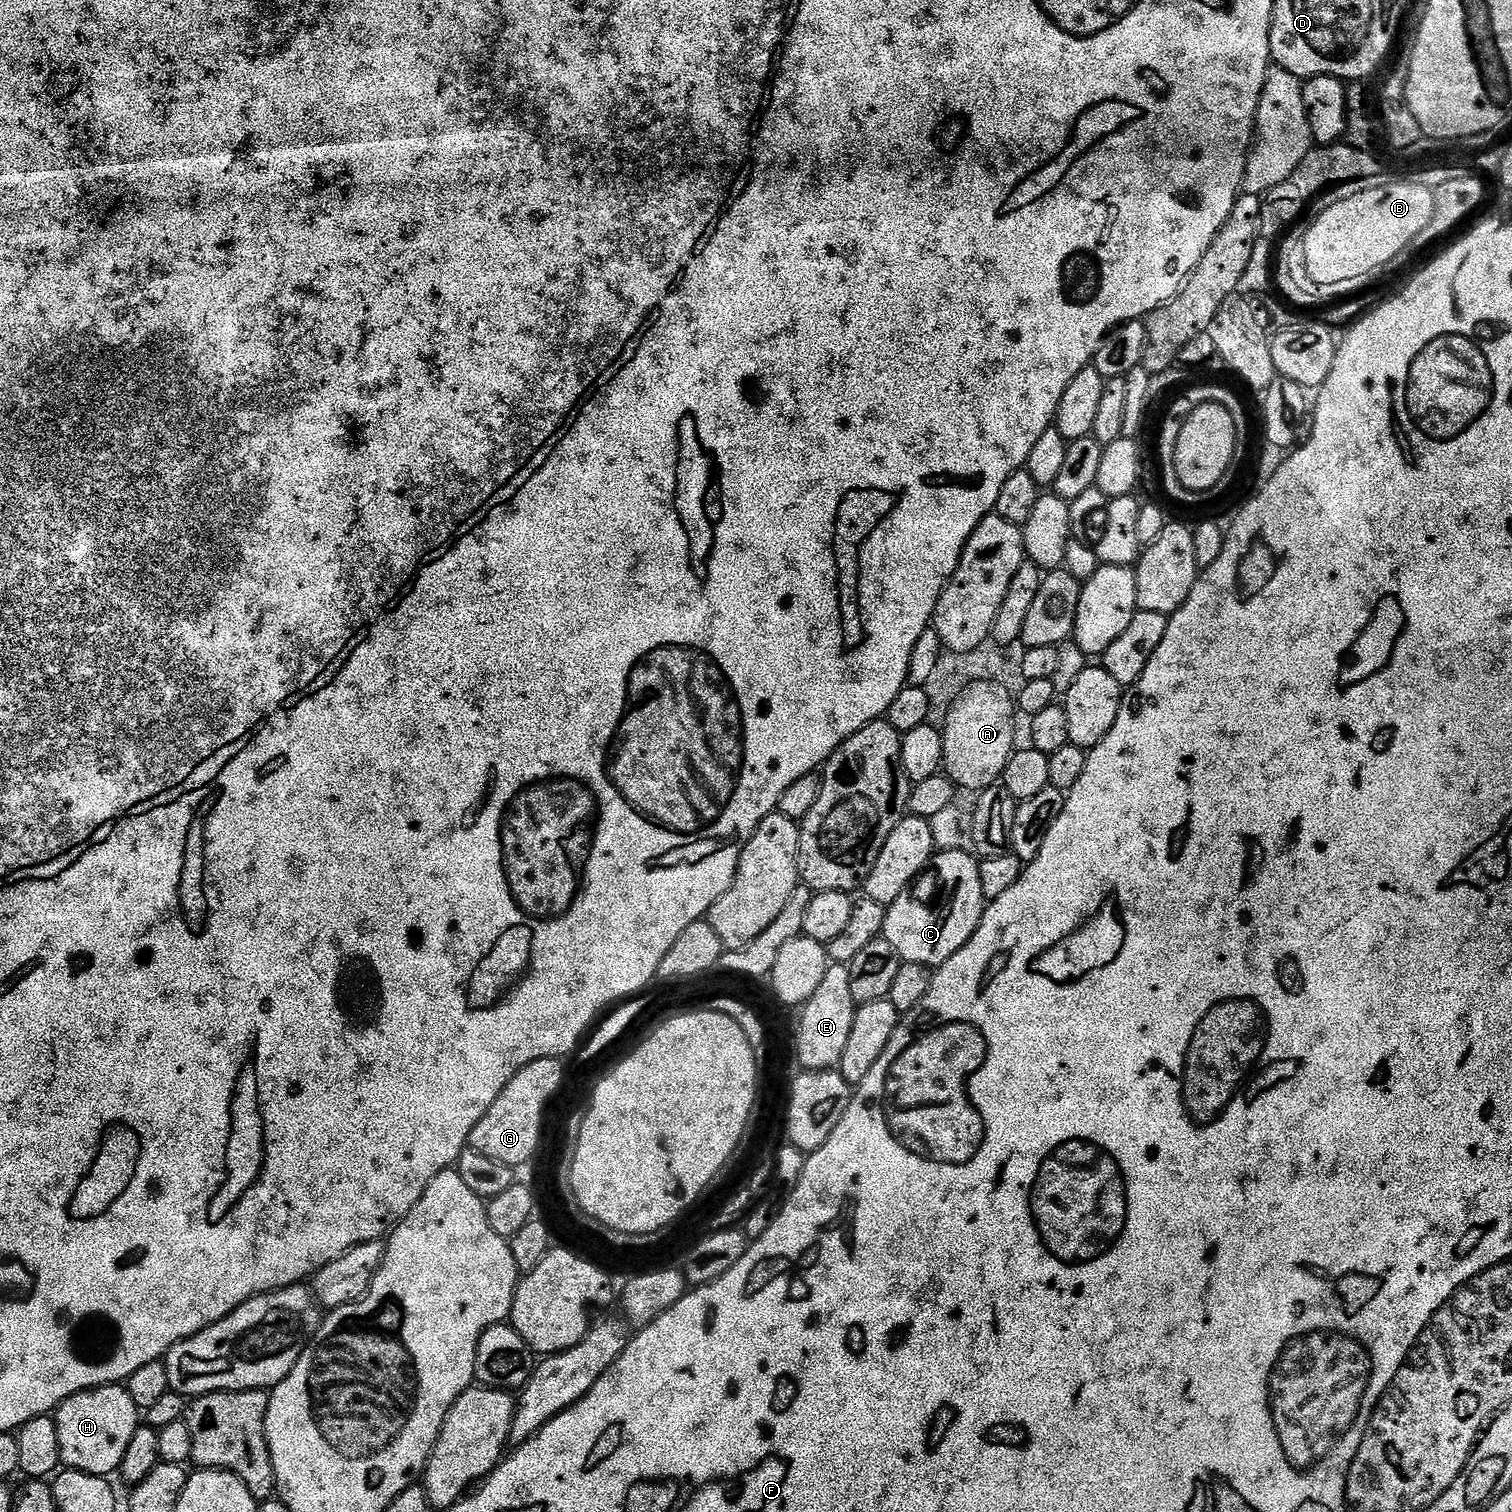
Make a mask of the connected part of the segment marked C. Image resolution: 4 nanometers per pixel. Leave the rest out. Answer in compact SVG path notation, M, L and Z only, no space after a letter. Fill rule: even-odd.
M962 850L937 851L932 857L931 867L936 868L940 876L940 905L937 908L927 908L920 900L915 900L912 894L899 896L893 904L887 905L888 913L884 923L883 939L890 942L890 946L906 964L926 964L939 966L945 964L978 930L980 919L984 917L986 901L982 894L982 880L980 878L980 860L972 852Z

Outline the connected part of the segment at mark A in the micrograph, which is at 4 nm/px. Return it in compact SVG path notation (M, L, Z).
M987 685L968 688L966 694L954 702L949 714L943 771L957 789L964 791L965 788L968 792L979 794L1003 777L1006 762L1017 747L1016 724L1012 721L1017 712L1017 706L1009 706L1007 697L999 688Z

